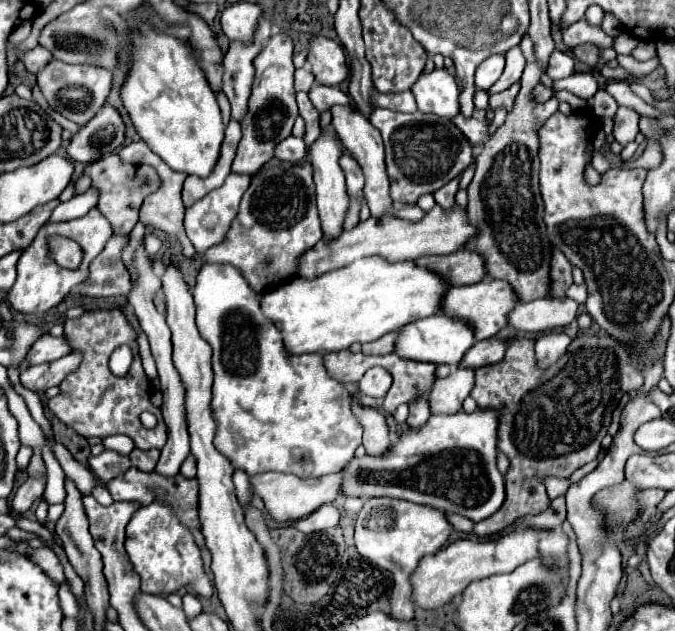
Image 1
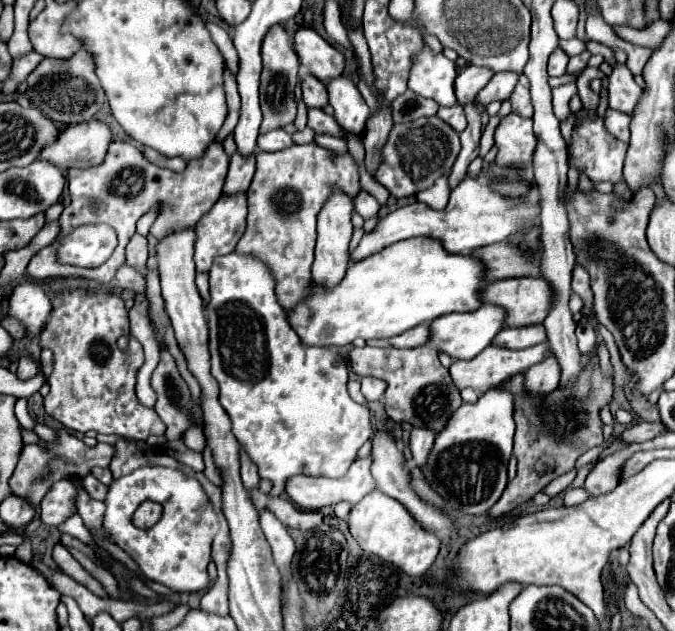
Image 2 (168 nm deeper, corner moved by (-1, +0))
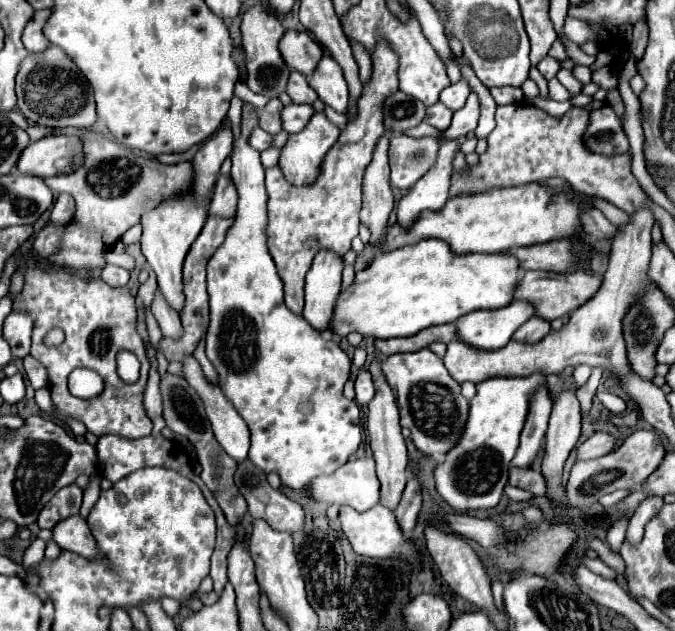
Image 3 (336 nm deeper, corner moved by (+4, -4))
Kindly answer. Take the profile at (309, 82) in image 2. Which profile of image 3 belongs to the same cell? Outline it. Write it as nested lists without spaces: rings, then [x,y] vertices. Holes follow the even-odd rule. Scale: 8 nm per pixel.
[[[298,71],[290,73],[286,93],[290,95],[292,103],[314,103],[318,99],[316,91],[308,85],[308,79],[304,75],[300,75]]]

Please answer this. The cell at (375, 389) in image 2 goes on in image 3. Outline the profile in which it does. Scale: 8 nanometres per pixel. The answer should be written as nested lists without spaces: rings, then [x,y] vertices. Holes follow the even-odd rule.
[[[362,369],[356,377],[356,403],[360,405],[368,405],[370,399],[374,397],[374,385],[372,385],[372,377],[366,369]]]

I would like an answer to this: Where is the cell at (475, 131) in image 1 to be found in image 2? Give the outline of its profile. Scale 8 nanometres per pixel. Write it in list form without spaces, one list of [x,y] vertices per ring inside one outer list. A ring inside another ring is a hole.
[[[461,105],[441,107],[441,109],[437,111],[437,115],[439,115],[445,123],[449,123],[457,133],[465,131],[465,127],[467,127],[467,119],[465,119],[465,113],[463,113],[463,107],[461,107]]]

